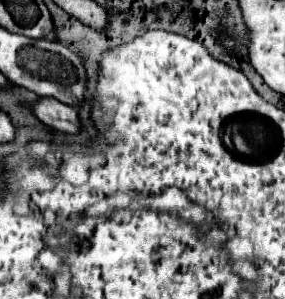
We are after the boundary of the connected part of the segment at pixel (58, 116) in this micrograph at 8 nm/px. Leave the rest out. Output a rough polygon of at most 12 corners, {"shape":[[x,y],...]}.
{"shape":[[40,99],[34,115],[62,133],[80,133],[78,111],[56,99]]}

